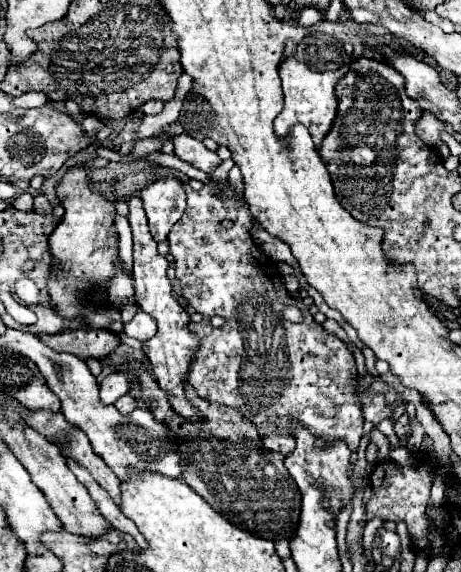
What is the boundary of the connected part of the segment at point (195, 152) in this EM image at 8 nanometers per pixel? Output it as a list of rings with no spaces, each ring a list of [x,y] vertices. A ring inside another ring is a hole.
[[[186,133],[176,135],[172,141],[174,141],[176,157],[180,157],[182,161],[188,161],[190,165],[194,165],[206,173],[212,173],[222,163],[222,159],[216,155],[216,151],[206,149],[202,141],[198,141]]]

